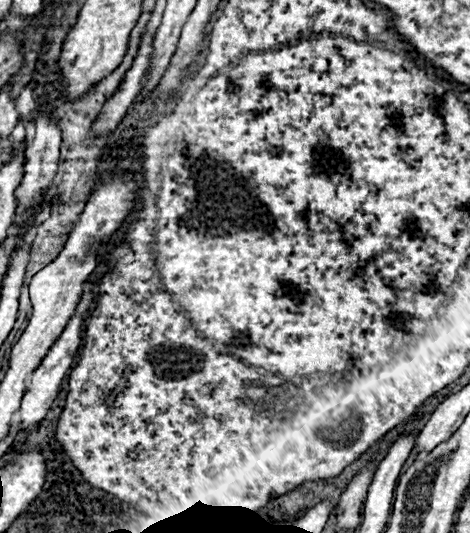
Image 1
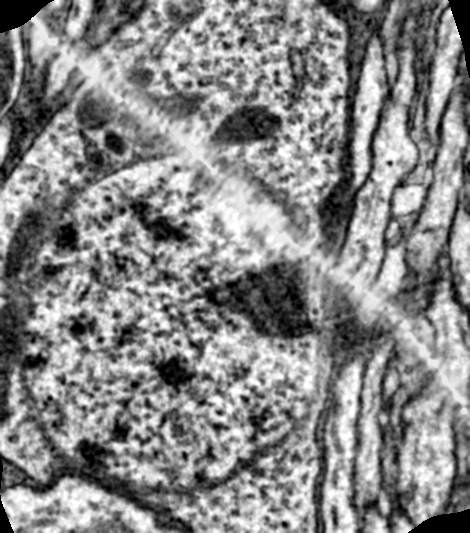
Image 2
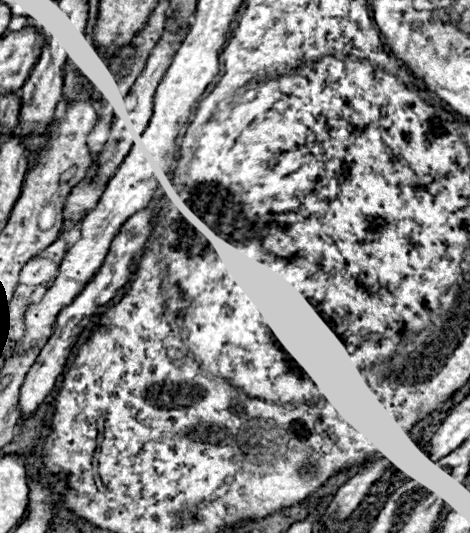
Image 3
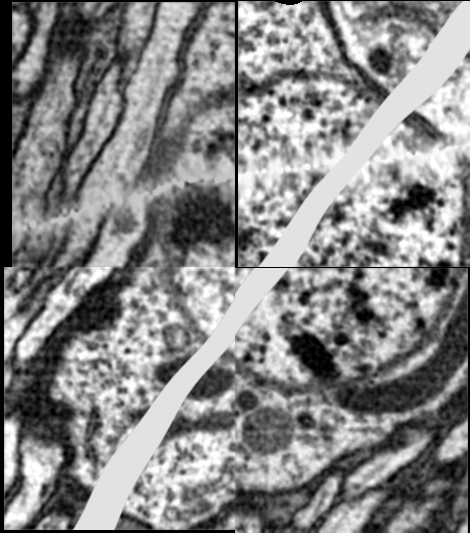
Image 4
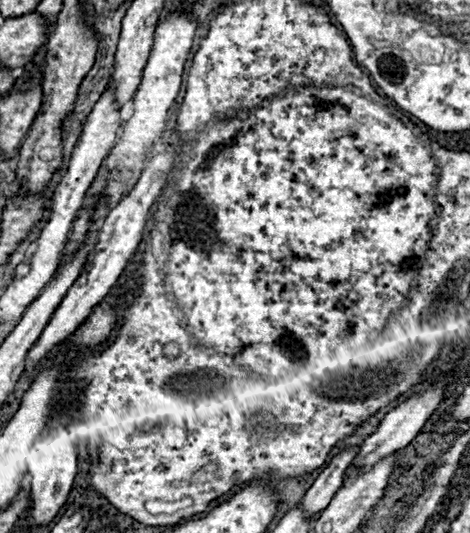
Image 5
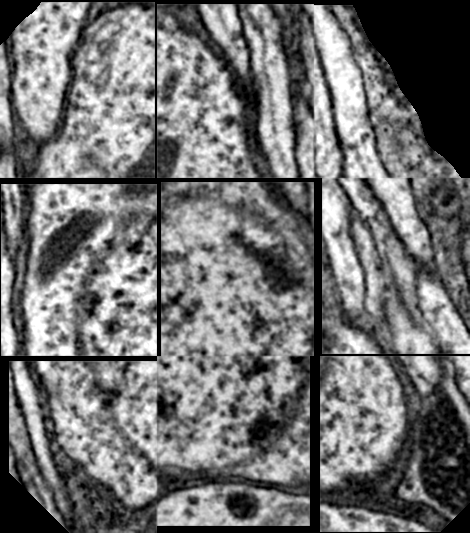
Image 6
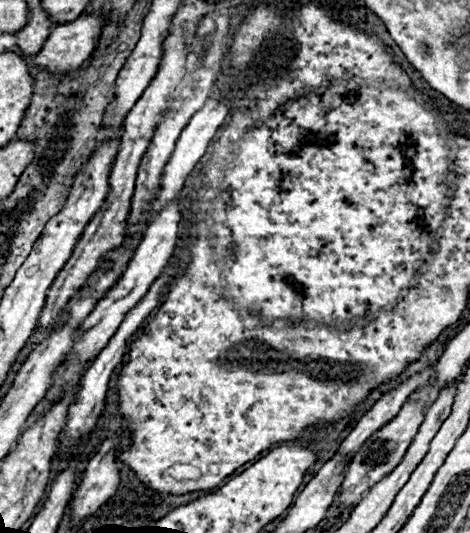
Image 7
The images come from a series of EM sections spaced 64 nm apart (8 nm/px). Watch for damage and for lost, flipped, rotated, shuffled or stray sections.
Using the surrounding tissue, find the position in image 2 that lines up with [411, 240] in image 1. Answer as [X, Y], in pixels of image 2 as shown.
[74, 316]

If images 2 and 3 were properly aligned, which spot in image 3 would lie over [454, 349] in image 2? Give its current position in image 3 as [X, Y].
[36, 115]

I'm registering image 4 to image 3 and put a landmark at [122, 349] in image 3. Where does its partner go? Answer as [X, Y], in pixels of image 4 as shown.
[115, 327]

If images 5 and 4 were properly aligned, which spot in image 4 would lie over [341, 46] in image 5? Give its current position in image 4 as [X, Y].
[335, 42]

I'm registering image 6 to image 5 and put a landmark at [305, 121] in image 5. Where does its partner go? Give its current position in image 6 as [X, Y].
[267, 406]

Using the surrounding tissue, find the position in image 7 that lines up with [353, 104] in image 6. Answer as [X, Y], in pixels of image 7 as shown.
[47, 253]

